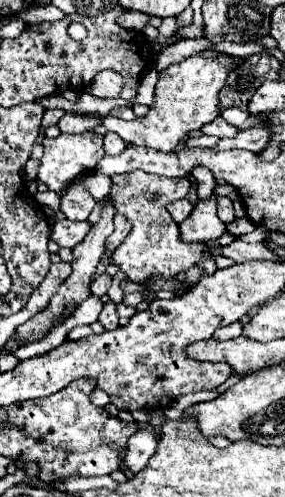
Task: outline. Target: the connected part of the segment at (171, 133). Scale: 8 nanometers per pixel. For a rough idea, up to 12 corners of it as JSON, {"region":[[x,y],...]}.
{"region":[[191,55],[159,73],[145,119],[105,117],[125,143],[171,153],[221,115],[233,61]]}

